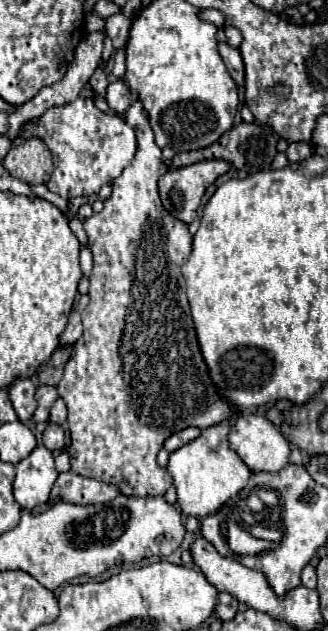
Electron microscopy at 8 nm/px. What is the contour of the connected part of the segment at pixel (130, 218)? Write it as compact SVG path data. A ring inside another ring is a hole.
M139 100L125 112L125 122L137 134L137 152L121 176L113 180L113 194L105 200L105 208L83 222L93 252L93 270L89 276L91 300L81 312L83 336L75 342L75 356L67 362L57 390L69 410L71 470L85 478L113 482L121 494L157 496L165 494L173 482L169 472L157 464L157 452L163 448L165 438L189 426L209 428L233 412L211 384L199 352L185 296L185 280L181 276L181 264L191 254L193 236L187 224L173 218L159 200L157 180L165 172L165 164Z

